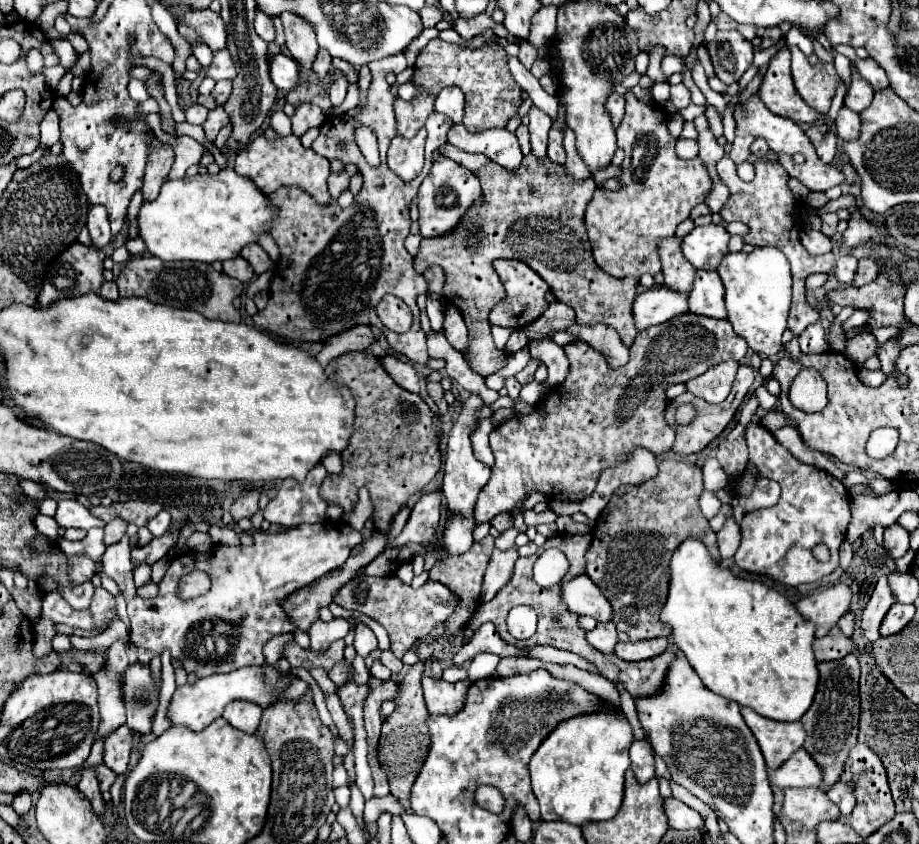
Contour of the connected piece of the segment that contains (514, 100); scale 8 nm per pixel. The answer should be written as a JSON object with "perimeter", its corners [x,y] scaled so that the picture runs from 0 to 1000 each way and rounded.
{"perimeter":[[[472,45],[455,64],[448,97],[457,107],[455,115],[445,121],[432,116],[429,122],[432,159],[445,165],[462,148],[465,139],[472,133],[472,121],[477,109],[485,102],[496,100],[507,114],[505,149],[509,156],[551,150],[554,141],[564,133],[568,123],[568,104],[557,92],[551,76],[551,62],[544,55],[542,59],[535,55],[507,59],[498,52],[487,52],[487,50],[481,50],[479,45]]]}

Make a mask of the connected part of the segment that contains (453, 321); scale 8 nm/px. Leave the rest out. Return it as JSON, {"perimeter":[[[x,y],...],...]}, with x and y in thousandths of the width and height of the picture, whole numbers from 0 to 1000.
{"perimeter":[[[487,363],[485,365],[481,393],[487,400],[487,405],[492,408],[492,412],[496,412],[498,417],[507,417],[509,391],[507,391],[507,384],[503,379],[503,372],[501,372],[501,367],[496,363]]]}

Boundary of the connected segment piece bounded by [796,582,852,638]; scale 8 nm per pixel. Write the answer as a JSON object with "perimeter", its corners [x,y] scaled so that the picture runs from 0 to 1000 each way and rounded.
{"perimeter":[[[912,690],[899,699],[890,699],[871,713],[866,713],[868,725],[873,732],[879,732],[888,739],[888,756],[897,756],[901,746],[914,735],[914,730],[925,718],[925,694],[918,690]]]}

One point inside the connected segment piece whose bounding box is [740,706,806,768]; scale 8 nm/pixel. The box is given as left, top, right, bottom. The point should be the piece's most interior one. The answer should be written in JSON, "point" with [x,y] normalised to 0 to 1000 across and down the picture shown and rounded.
{"point":[845,877]}

